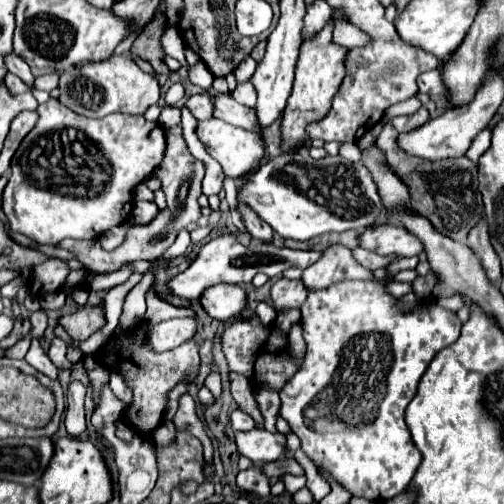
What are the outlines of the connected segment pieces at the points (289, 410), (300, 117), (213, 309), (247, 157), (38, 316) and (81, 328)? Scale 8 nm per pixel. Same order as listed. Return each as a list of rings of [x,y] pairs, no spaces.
[[[344,281],[322,291],[312,291],[300,311],[308,351],[302,367],[280,391],[280,415],[300,437],[302,449],[316,467],[328,469],[354,497],[388,501],[408,489],[422,461],[404,423],[404,411],[416,395],[426,367],[440,349],[458,339],[462,323],[456,313],[442,309],[438,303],[418,305],[410,313],[400,313],[396,299],[378,281]]]
[[[324,27],[314,39],[302,43],[300,57],[296,63],[296,77],[294,77],[292,95],[286,103],[286,109],[282,113],[282,123],[280,123],[282,151],[294,153],[310,143],[306,127],[310,123],[324,119],[324,115],[330,111],[332,97],[336,95],[336,91],[342,83],[342,77],[346,75],[346,67],[344,67],[346,51],[348,51],[346,47],[338,47],[336,43],[332,43],[332,27]]]
[[[220,283],[206,289],[200,301],[208,311],[208,315],[218,321],[228,321],[232,317],[238,317],[248,305],[244,289],[240,285],[230,285],[230,283]]]
[[[216,117],[198,121],[196,135],[206,151],[222,165],[224,173],[238,179],[256,167],[264,155],[262,141],[252,131],[234,127]]]
[[[34,311],[34,313],[30,315],[30,323],[32,323],[30,335],[42,337],[42,333],[44,333],[44,329],[46,329],[46,325],[48,325],[48,317],[46,317],[44,311]]]
[[[84,307],[76,313],[62,315],[62,327],[70,333],[70,336],[76,341],[83,341],[100,331],[106,325],[104,309],[102,307]]]

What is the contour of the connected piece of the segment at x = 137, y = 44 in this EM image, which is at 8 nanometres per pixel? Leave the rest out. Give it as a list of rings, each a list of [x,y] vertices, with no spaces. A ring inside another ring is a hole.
[[[158,15],[150,25],[144,27],[144,31],[136,37],[136,41],[132,45],[132,53],[146,59],[154,67],[156,75],[168,75],[170,73],[162,61],[164,51],[160,45],[160,35],[162,35],[164,25],[166,25],[166,19],[162,15]]]

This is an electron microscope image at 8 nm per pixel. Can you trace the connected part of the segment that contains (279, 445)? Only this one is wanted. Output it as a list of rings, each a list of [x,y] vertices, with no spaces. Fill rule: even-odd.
[[[250,429],[250,431],[236,433],[238,453],[254,461],[256,465],[280,459],[284,445],[286,445],[284,435],[270,433],[266,429]]]

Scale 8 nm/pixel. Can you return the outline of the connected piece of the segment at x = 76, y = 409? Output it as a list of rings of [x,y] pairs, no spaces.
[[[74,383],[68,387],[68,409],[66,409],[66,431],[72,437],[80,437],[86,431],[86,421],[84,421],[84,395],[86,387],[82,383]]]

